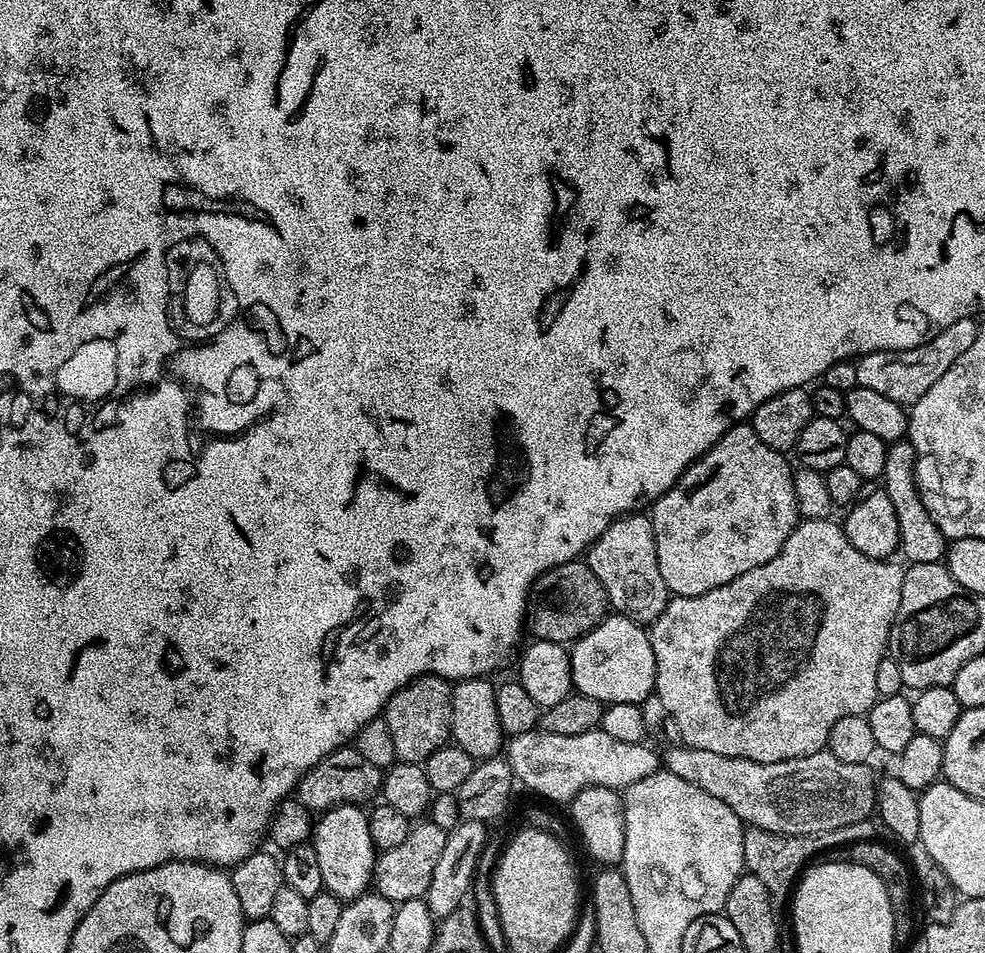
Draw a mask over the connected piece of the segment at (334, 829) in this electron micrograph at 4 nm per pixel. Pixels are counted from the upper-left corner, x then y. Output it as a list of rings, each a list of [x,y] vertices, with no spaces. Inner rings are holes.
[[[337,804],[328,809],[315,821],[310,843],[318,854],[318,866],[327,891],[334,893],[341,902],[354,900],[369,891],[378,850],[370,838],[368,812],[361,805]]]

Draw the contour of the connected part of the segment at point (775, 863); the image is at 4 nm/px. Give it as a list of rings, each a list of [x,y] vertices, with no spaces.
[[[872,818],[854,822],[850,826],[842,826],[842,830],[830,830],[817,836],[787,836],[748,826],[745,827],[742,838],[744,866],[751,875],[757,876],[768,888],[770,906],[777,914],[780,914],[783,913],[783,908],[785,911],[786,901],[789,899],[798,877],[805,871],[809,862],[817,859],[815,856],[819,852],[829,851],[828,853],[831,853],[841,846],[851,846],[855,840],[875,840],[878,836],[876,828],[878,829],[877,821]]]

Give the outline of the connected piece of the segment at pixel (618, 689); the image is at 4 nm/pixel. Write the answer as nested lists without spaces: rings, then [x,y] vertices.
[[[609,614],[597,628],[589,630],[585,636],[575,641],[570,648],[570,674],[572,687],[579,695],[594,698],[602,705],[638,704],[643,705],[647,696],[656,690],[656,659],[652,649],[651,635],[641,625],[635,624],[628,616]]]

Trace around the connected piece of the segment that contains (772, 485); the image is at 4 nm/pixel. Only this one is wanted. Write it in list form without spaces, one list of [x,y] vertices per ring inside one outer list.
[[[751,423],[733,424],[710,450],[682,473],[670,491],[655,500],[650,508],[650,519],[658,570],[662,570],[662,582],[666,582],[672,596],[706,594],[718,586],[726,586],[726,582],[734,582],[738,574],[746,574],[746,570],[754,570],[754,566],[762,566],[780,553],[798,523],[792,481],[794,468],[788,465],[788,459],[785,453],[766,446],[766,442],[754,434]]]

